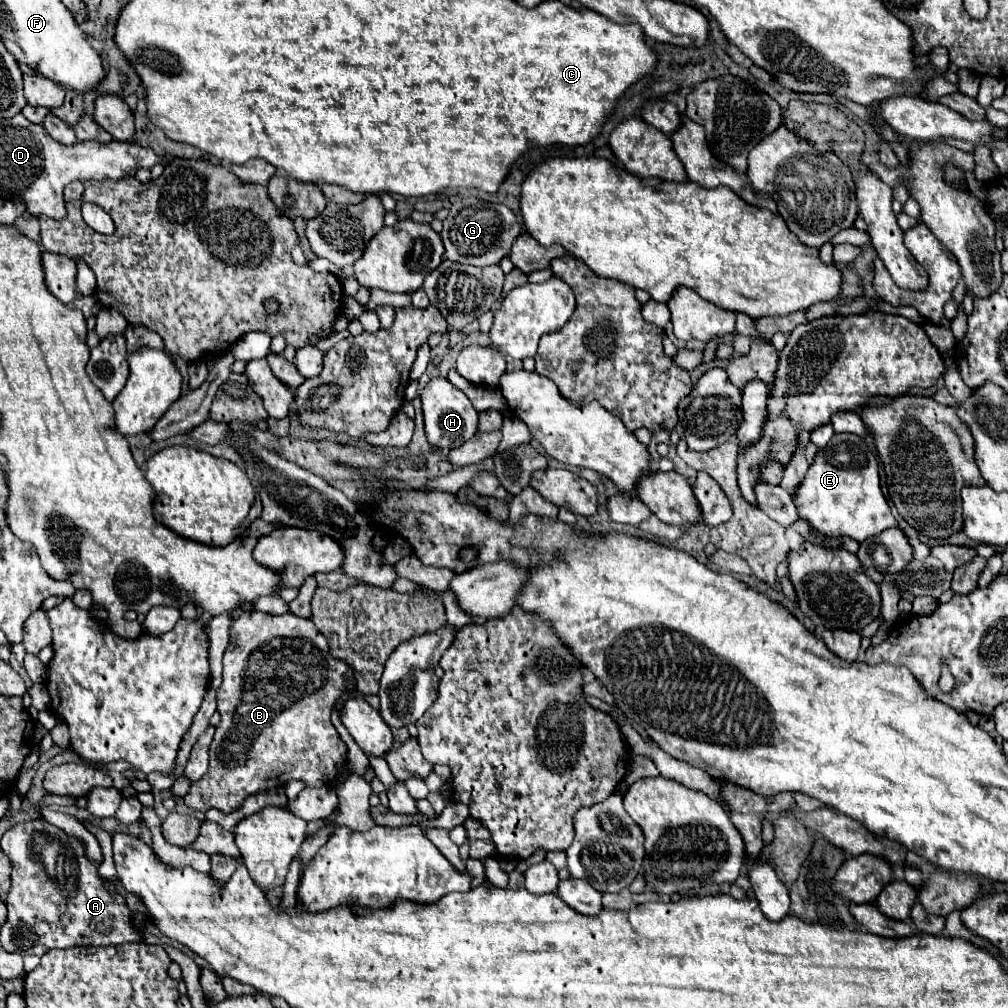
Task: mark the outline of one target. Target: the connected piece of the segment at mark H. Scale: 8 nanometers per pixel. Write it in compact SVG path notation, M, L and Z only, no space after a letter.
M431 378L429 384L421 390L423 416L425 416L425 434L431 446L441 450L451 450L467 442L477 432L477 410L471 400L455 388L447 378Z

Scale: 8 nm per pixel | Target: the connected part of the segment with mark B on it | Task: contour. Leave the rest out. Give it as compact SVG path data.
M257 610L241 612L229 628L229 646L223 656L223 682L217 690L221 722L213 738L209 772L191 784L183 798L185 804L199 812L217 808L231 814L243 806L247 796L283 786L283 778L287 778L287 782L301 780L315 788L337 782L339 768L347 762L347 746L331 722L331 710L349 688L355 688L351 666L331 656L327 638L315 630L311 620L295 614L273 616Z

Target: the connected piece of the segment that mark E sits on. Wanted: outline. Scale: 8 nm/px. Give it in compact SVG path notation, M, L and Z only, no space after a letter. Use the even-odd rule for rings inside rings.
M835 434L831 442L817 452L803 484L797 488L795 506L799 516L823 536L847 536L857 542L897 526L881 492L879 464L879 454L869 438L865 440L857 434Z

